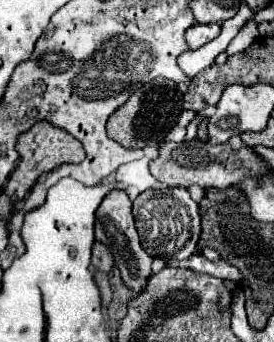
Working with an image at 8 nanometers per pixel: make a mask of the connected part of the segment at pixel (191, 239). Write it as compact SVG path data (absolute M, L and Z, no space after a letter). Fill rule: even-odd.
M183 187L149 189L133 201L133 215L135 227L141 237L141 245L151 257L159 257L165 263L169 263L193 255L201 233L201 215L197 203L191 199L187 189Z

